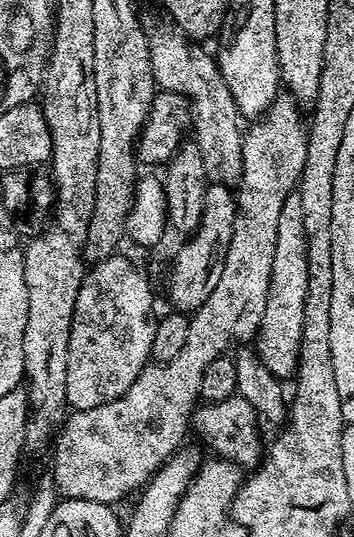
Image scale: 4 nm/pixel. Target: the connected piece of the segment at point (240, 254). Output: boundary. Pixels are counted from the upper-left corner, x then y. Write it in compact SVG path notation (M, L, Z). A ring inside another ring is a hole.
M277 99L273 101L268 108L267 113L263 114L262 119L255 122L256 125L252 130L247 130L244 133L244 146L242 147L242 157L244 159L244 171L240 176L240 183L238 192L235 194L236 198L236 218L234 219L234 227L232 234L228 240L224 251L224 266L222 267L222 279L218 280L218 287L214 287L214 291L210 295L210 299L206 299L206 303L201 309L195 310L190 317L190 331L186 335L186 343L182 346L182 351L178 351L178 355L167 363L152 363L149 364L140 373L138 379L132 384L130 391L124 397L120 397L116 401L106 403L102 407L94 407L93 409L81 409L79 411L72 411L63 418L62 424L58 429L58 436L54 441L54 454L56 453L56 471L54 470L54 478L59 496L64 499L71 499L74 501L97 501L103 505L111 506L114 501L120 501L127 493L135 494L137 491L143 490L144 486L151 481L152 476L156 470L173 456L181 448L180 445L184 441L184 436L187 435L188 429L190 433L190 422L193 420L194 414L198 408L198 402L201 400L200 388L202 381L206 375L206 369L210 367L210 363L214 363L219 357L225 356L229 352L232 341L242 341L244 343L249 339L257 336L260 320L266 311L266 295L270 287L270 267L274 263L274 243L278 243L278 215L282 212L282 205L291 193L297 192L300 184L300 176L302 175L302 167L306 163L306 143L308 142L308 135L306 132L305 122L300 122L301 110L297 108L291 100Z

